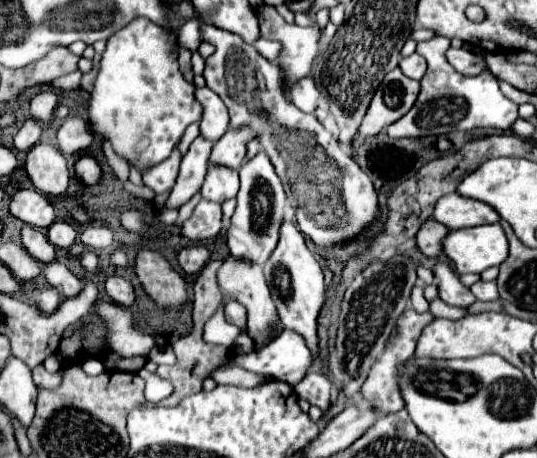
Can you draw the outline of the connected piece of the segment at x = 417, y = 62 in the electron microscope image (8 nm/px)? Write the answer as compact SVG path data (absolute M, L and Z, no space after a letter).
M411 54L411 56L407 56L407 58L401 58L399 68L401 68L401 72L403 72L405 76L409 76L409 78L413 78L413 80L421 80L423 74L425 74L425 70L427 70L427 64L425 64L423 56Z

